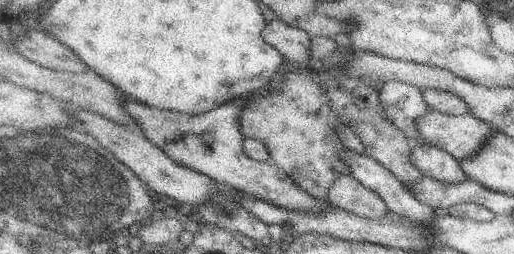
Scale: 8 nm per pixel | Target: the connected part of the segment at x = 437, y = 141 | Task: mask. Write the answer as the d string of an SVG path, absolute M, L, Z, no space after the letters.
M429 111L419 120L424 143L439 146L457 161L465 161L487 144L489 136L497 132L497 126L479 120L473 114L451 115Z

